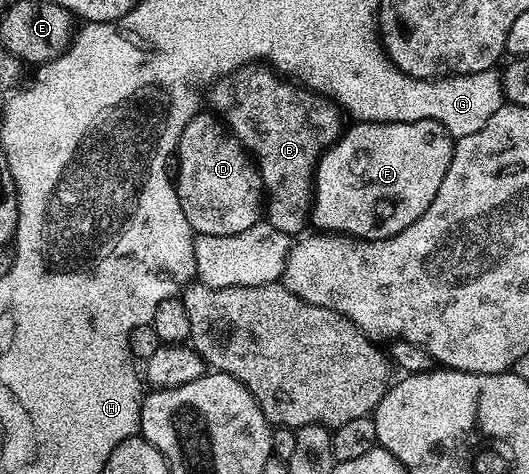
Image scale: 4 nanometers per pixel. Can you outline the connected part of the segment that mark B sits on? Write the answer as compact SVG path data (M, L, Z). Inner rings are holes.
M268 66L238 68L221 80L208 96L206 92L206 100L250 153L260 172L266 193L266 221L291 238L303 233L312 215L316 166L342 135L341 109L328 96L296 82L291 84L291 79Z

